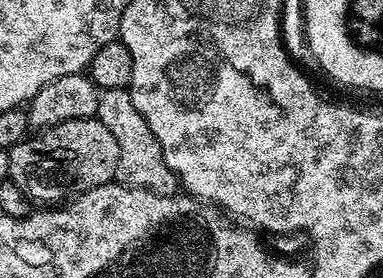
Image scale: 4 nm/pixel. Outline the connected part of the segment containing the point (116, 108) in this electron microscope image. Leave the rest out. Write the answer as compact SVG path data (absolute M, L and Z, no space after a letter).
M128 88L101 91L95 119L100 120L102 126L106 126L106 130L110 130L110 134L114 134L114 142L118 142L116 180L119 183L126 184L130 188L145 188L154 194L162 194L163 196L177 195L178 181L176 176L170 170L170 166L166 166L166 158L162 154L162 146L158 146L158 138L154 138L150 126L146 126L146 118L142 118L142 114L138 114L138 106L134 106L132 94Z

